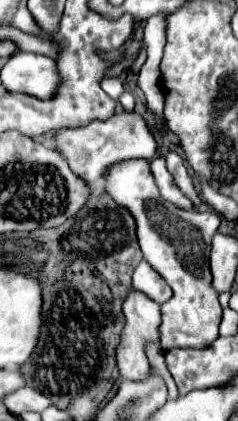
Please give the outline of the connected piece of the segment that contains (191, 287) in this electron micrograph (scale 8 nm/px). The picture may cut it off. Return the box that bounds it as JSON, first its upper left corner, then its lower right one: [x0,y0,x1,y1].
[105,159,221,349]

